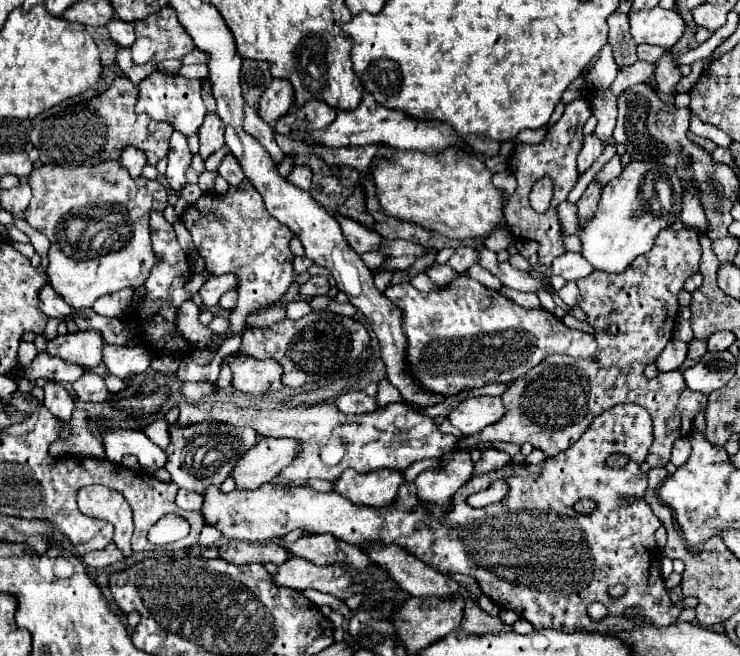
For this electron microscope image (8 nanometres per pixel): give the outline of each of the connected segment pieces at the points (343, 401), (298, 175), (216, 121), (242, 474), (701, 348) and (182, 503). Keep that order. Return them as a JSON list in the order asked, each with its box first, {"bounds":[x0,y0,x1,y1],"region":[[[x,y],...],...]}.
[{"bounds":[335,391,376,414],"region":[[[349,391],[340,395],[335,404],[345,414],[363,414],[376,410],[376,399],[364,391]]]},{"bounds":[288,166,312,190],"region":[[[294,166],[294,170],[288,176],[288,182],[292,182],[294,186],[308,190],[310,188],[310,180],[312,180],[312,172],[308,166]]]},{"bounds":[200,114,224,160],"region":[[[208,114],[200,132],[200,156],[206,160],[210,154],[214,154],[218,148],[224,146],[224,124],[216,114]]]},{"bounds":[234,438,298,490],"region":[[[260,438],[234,466],[236,490],[256,490],[272,482],[282,468],[292,464],[298,442],[290,438]]]},{"bounds":[680,338,708,370],"region":[[[694,338],[694,340],[688,344],[688,356],[686,356],[684,364],[680,366],[680,370],[686,370],[686,368],[698,364],[700,358],[702,358],[706,352],[708,352],[708,350],[706,350],[706,340],[698,340],[698,338]]]},{"bounds":[176,490,202,510],"region":[[[180,490],[176,496],[176,504],[184,510],[200,510],[202,506],[202,496],[190,490]]]}]

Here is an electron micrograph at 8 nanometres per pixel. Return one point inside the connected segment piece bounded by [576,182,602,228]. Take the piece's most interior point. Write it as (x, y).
(586, 205)

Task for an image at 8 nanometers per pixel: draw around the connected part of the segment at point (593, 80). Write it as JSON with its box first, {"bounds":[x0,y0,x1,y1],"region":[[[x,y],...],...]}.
{"bounds":[586,43,618,90],"region":[[[607,43],[600,50],[600,58],[596,60],[596,64],[590,68],[590,72],[586,76],[586,82],[594,90],[608,90],[608,86],[616,78],[616,72],[618,72],[618,66],[612,58],[612,47]]]}

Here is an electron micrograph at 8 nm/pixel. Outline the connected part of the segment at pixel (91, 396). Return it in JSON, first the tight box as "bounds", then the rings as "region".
{"bounds":[72,370,108,402],"region":[[[86,370],[74,384],[72,390],[80,402],[104,402],[108,398],[108,388],[102,376]]]}

